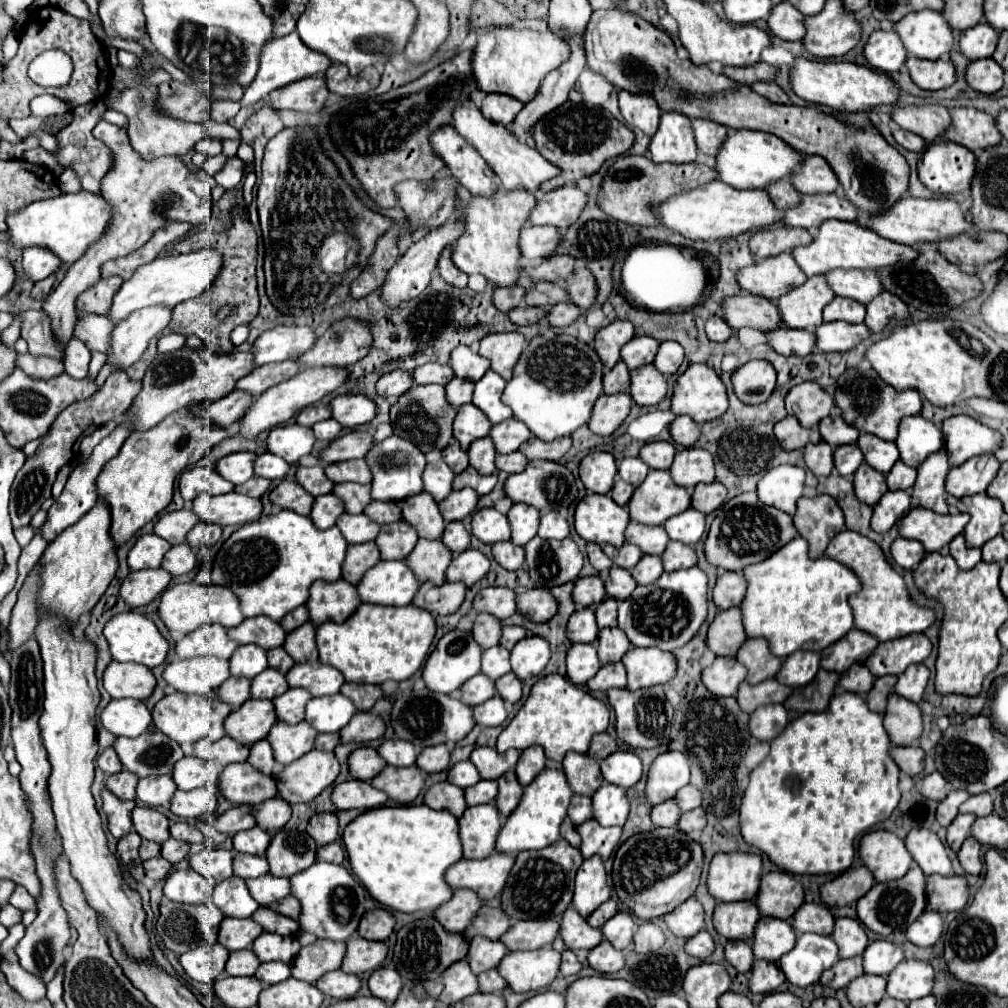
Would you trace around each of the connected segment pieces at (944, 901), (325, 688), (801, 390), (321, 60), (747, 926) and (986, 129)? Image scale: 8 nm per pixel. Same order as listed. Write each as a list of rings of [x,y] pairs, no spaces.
[[[940,876],[926,878],[926,900],[936,912],[958,912],[968,902],[968,882],[964,876]]]
[[[322,662],[294,664],[286,674],[286,680],[290,688],[306,688],[312,696],[338,694],[340,686],[344,684],[344,676],[336,672],[336,668]]]
[[[816,382],[796,384],[786,394],[786,412],[796,416],[804,428],[818,428],[818,422],[830,414],[834,406],[832,396],[828,396]]]
[[[292,32],[284,38],[274,38],[270,40],[268,44],[264,44],[262,48],[262,54],[260,54],[260,70],[258,70],[258,76],[254,78],[254,82],[244,90],[244,98],[242,98],[242,106],[248,106],[248,104],[254,104],[262,98],[266,98],[272,90],[276,88],[282,88],[286,84],[292,84],[300,78],[308,78],[308,76],[316,76],[316,74],[324,74],[328,68],[330,68],[330,60],[328,56],[324,56],[322,52],[316,52],[308,46],[304,46],[304,42],[300,40],[298,32]]]
[[[752,900],[746,902],[722,902],[714,910],[714,928],[728,940],[750,942],[760,912]]]
[[[954,108],[952,126],[944,134],[946,140],[966,146],[972,152],[980,152],[982,148],[992,148],[992,144],[1000,144],[1002,136],[996,128],[996,118],[974,110],[974,108]]]

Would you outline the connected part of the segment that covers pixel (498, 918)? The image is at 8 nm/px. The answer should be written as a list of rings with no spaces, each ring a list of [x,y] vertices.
[[[482,906],[480,912],[476,912],[476,920],[472,920],[472,924],[468,924],[468,928],[464,930],[464,936],[486,936],[490,940],[498,940],[508,928],[510,918],[504,914],[504,910]]]

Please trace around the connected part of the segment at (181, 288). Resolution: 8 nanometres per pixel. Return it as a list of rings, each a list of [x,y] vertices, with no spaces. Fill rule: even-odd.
[[[202,248],[196,252],[188,254],[174,254],[174,256],[164,256],[156,258],[150,264],[140,266],[130,280],[122,284],[122,288],[114,296],[114,304],[110,308],[110,318],[114,322],[120,322],[130,316],[130,312],[154,306],[154,304],[166,304],[166,306],[176,306],[184,300],[196,298],[202,292],[209,289],[216,276],[220,274],[222,268],[222,256],[214,248]]]

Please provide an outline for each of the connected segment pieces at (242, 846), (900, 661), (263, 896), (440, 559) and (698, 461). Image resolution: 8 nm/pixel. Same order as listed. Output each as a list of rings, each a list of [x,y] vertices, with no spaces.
[[[258,826],[252,828],[252,830],[238,832],[238,834],[234,836],[234,850],[236,850],[236,852],[246,852],[246,854],[264,856],[268,844],[270,844],[268,832],[264,832],[264,830],[258,828]]]
[[[912,634],[912,636],[904,636],[904,638],[878,644],[876,652],[872,652],[872,656],[868,656],[864,664],[870,668],[870,672],[876,678],[886,676],[886,674],[898,676],[910,664],[924,662],[930,650],[932,650],[932,644],[924,634]]]
[[[264,874],[264,876],[258,876],[258,878],[248,878],[246,884],[248,884],[248,890],[252,892],[252,898],[260,906],[282,900],[284,896],[290,894],[288,878],[278,878],[278,876]]]
[[[420,538],[406,558],[408,568],[416,572],[416,578],[420,582],[432,582],[436,586],[446,582],[446,568],[452,560],[452,552],[440,542],[440,540],[424,540]]]
[[[684,448],[674,456],[670,474],[678,486],[692,490],[700,482],[714,482],[714,460],[702,448]]]

